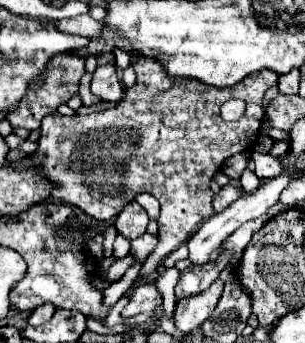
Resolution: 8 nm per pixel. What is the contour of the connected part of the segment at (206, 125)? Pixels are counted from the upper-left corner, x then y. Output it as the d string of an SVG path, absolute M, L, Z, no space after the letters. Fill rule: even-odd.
M146 57L136 61L132 67L136 71L136 83L134 87L126 89L118 105L90 115L64 117L52 113L44 117L42 135L38 141L40 147L22 165L42 165L50 181L54 181L56 185L52 197L82 209L86 215L98 221L110 221L112 217L116 217L126 203L134 201L138 193L152 193L160 201L160 223L158 223L160 243L144 261L138 273L140 277L148 277L150 273L158 271L160 261L170 251L186 243L186 239L196 231L196 227L202 221L206 221L210 215L214 215L214 207L212 207L214 193L210 189L210 181L228 157L236 153L246 153L256 145L266 113L264 93L276 85L278 75L276 73L268 75L260 71L260 73L252 73L250 77L246 77L246 81L240 81L238 85L226 89L214 89L212 85L202 85L202 81L170 77L158 59ZM228 99L246 101L246 113L236 123L226 123L220 117L220 107Z

